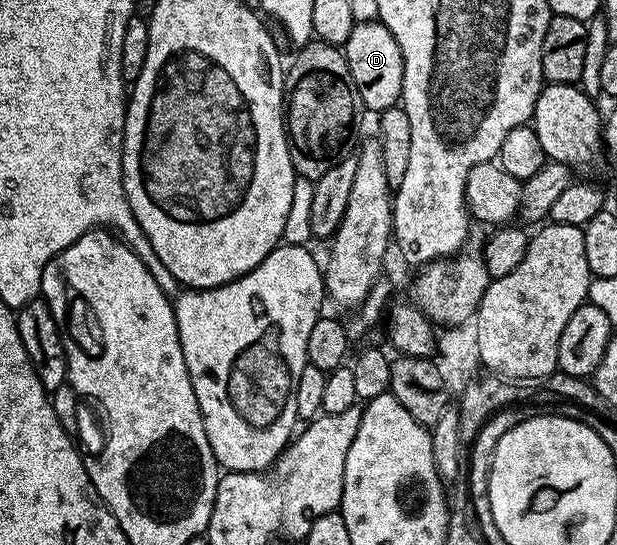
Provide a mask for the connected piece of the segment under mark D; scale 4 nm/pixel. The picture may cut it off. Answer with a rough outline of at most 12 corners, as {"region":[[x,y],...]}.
{"region":[[354,23],[343,45],[362,105],[394,107],[403,54],[387,26]]}

